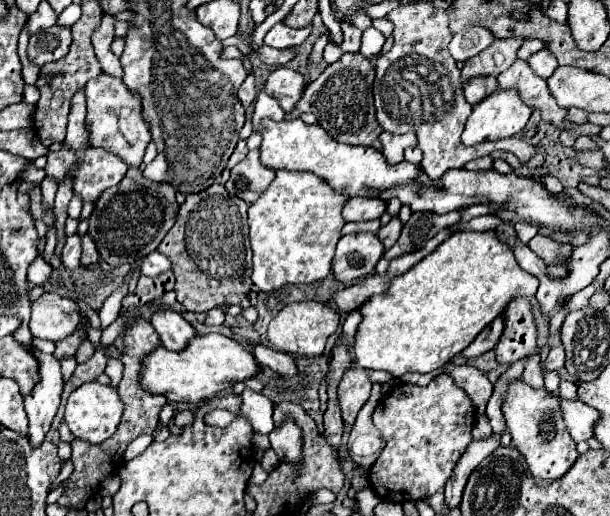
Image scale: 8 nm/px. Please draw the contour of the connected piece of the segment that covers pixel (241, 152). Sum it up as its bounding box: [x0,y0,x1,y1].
[227,140,249,168]

